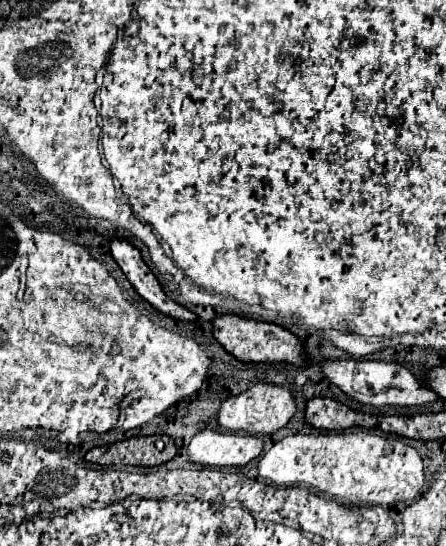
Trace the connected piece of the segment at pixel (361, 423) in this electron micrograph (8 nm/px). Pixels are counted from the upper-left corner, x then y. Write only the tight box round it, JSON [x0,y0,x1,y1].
[304,397,378,431]

